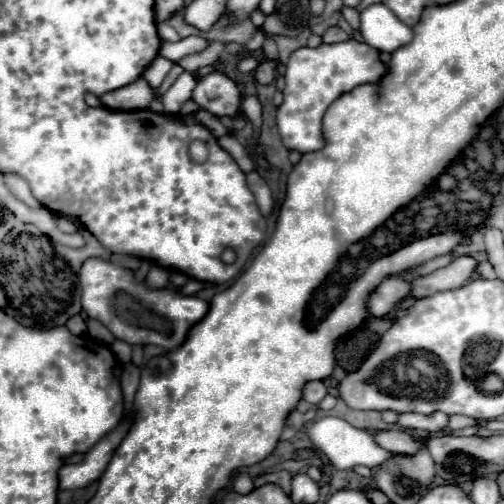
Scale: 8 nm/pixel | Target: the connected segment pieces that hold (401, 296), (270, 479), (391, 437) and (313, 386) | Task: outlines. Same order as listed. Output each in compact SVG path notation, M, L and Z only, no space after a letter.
M389 277L385 279L375 293L369 297L367 307L373 317L385 317L391 313L393 307L403 303L411 293L411 283L401 277Z
M275 471L275 473L267 473L267 475L261 475L261 477L255 479L255 487L261 487L265 483L275 483L289 495L289 491L291 491L291 473L289 471Z
M379 431L373 439L379 447L385 447L391 453L415 453L419 449L419 443L403 431Z
M309 381L303 389L303 399L317 405L327 395L327 387L323 381Z

